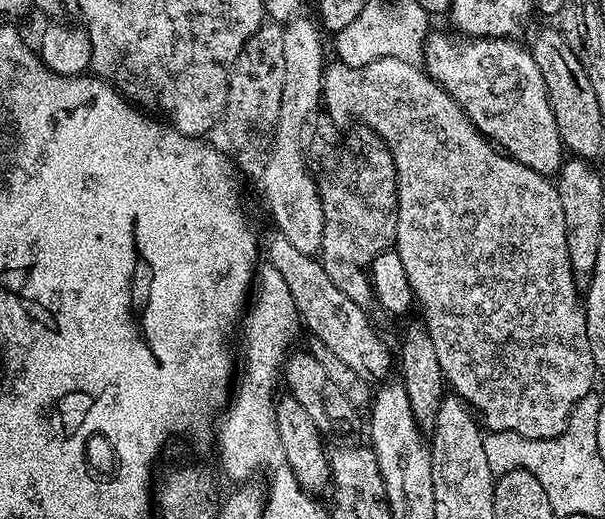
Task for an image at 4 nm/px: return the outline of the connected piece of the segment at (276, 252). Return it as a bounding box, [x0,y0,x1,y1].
[263,228,395,380]

